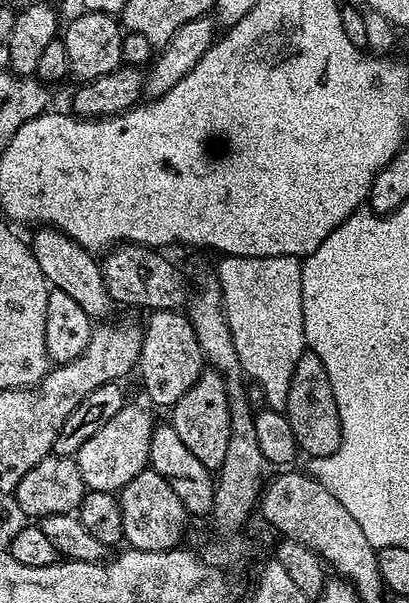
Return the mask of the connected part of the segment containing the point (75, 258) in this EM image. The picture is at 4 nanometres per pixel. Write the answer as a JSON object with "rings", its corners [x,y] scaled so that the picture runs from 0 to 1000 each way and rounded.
{"rings":[[[93,376],[81,386],[83,428],[88,436],[98,436],[98,449],[112,459],[115,473],[156,483],[156,489],[186,496],[186,502],[205,509],[205,516],[222,529],[267,527],[271,524],[267,519],[284,512],[284,502],[269,493],[264,476],[254,469],[247,438],[237,431],[230,434],[232,421],[166,390],[156,390],[144,380]]]}

